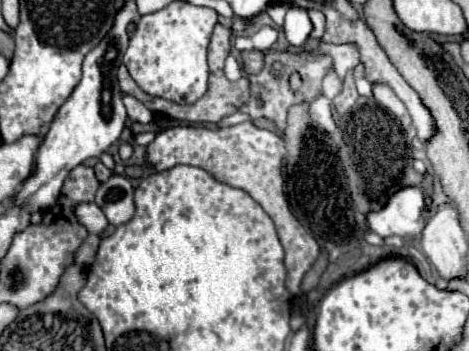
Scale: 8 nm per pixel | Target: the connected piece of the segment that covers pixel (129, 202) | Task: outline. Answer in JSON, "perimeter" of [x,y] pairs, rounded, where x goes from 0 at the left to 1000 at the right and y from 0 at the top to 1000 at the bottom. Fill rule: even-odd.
{"perimeter":[[[239,499],[230,516],[213,521],[205,544],[205,584],[222,601],[239,641],[260,641],[286,618],[286,533],[273,504]]]}

